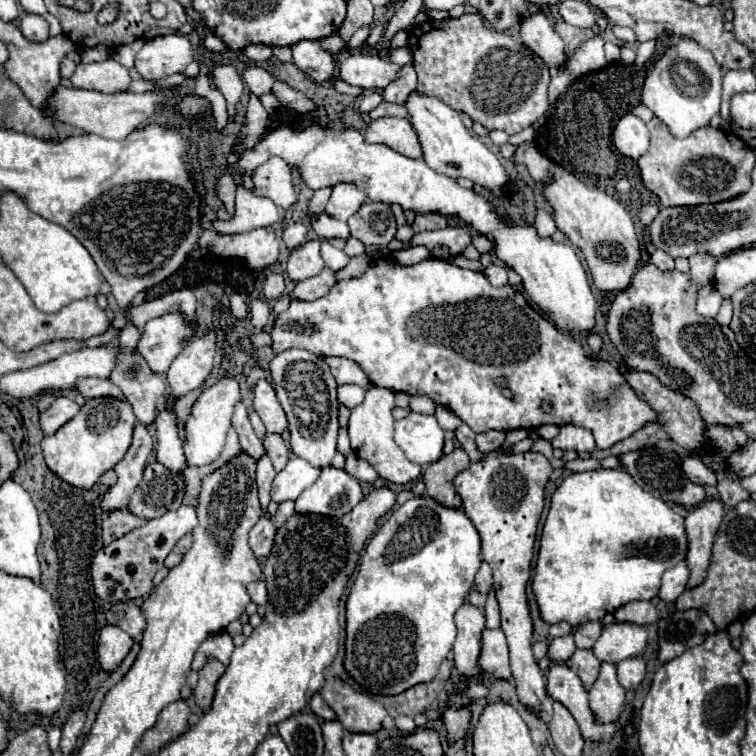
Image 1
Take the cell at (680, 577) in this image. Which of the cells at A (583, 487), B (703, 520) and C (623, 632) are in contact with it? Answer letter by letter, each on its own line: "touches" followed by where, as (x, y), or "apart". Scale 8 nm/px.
A: touches (663, 575)
B: touches (689, 572)
C: apart

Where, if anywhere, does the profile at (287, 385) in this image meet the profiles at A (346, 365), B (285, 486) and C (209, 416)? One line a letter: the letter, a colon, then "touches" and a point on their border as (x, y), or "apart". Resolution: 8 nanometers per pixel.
A: touches (331, 371)
B: touches (306, 460)
C: apart

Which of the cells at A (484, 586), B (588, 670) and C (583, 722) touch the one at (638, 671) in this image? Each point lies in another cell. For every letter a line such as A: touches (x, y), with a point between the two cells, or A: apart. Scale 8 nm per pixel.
A: apart
B: apart
C: apart

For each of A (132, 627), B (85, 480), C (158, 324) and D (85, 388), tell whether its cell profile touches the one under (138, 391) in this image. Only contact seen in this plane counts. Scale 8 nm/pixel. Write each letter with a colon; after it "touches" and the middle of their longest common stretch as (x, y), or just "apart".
A: apart
B: touches (132, 409)
C: touches (145, 359)
D: touches (118, 387)

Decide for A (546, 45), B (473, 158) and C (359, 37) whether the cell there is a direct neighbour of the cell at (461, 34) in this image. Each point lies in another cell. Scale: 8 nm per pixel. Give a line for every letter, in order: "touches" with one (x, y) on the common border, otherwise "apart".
A: touches (532, 51)
B: touches (438, 98)
C: apart

